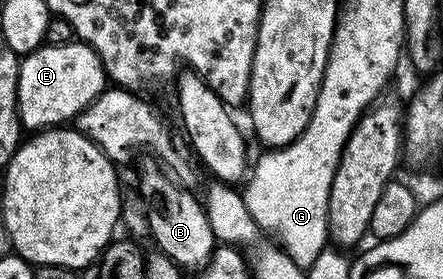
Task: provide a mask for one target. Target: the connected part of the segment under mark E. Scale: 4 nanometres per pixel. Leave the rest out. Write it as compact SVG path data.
M71 40L66 44L45 44L20 61L16 107L21 125L29 131L54 128L75 119L108 86L104 65L87 43Z

